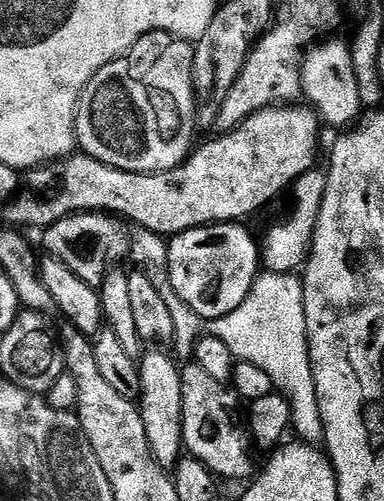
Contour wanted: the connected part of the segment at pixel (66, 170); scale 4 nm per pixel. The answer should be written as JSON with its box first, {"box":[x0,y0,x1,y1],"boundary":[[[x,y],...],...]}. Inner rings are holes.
{"box":[16,105,320,237],"boundary":[[[273,105],[265,107],[263,111],[258,111],[254,115],[248,116],[241,125],[232,128],[232,130],[219,134],[219,139],[210,139],[206,144],[195,146],[191,150],[185,163],[181,163],[178,167],[173,167],[170,171],[157,171],[156,173],[132,173],[131,171],[121,171],[115,167],[104,165],[100,161],[96,161],[90,155],[85,153],[74,153],[65,159],[51,161],[39,168],[30,179],[30,183],[34,188],[31,191],[23,190],[17,196],[16,204],[18,203],[18,215],[30,227],[38,227],[38,229],[45,229],[52,226],[61,219],[68,218],[70,215],[77,215],[79,213],[111,213],[113,216],[119,217],[123,215],[126,219],[131,219],[129,222],[135,227],[143,227],[144,229],[152,229],[152,233],[161,235],[163,237],[173,237],[191,231],[197,227],[208,227],[212,223],[236,223],[239,221],[246,221],[249,215],[257,213],[261,207],[266,207],[274,198],[277,197],[281,191],[289,192],[294,184],[298,182],[298,178],[302,176],[305,171],[311,170],[315,166],[314,158],[318,155],[318,127],[320,128],[320,120],[309,106],[301,105],[302,107],[294,107],[298,105]]]}

